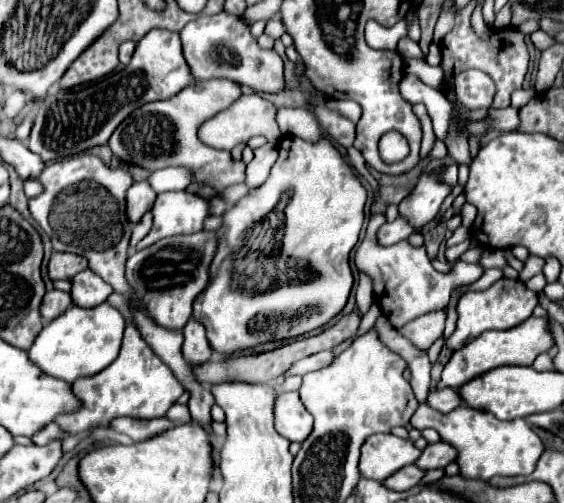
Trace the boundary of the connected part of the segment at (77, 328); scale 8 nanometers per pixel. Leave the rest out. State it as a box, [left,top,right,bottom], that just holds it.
[28,301,124,383]

